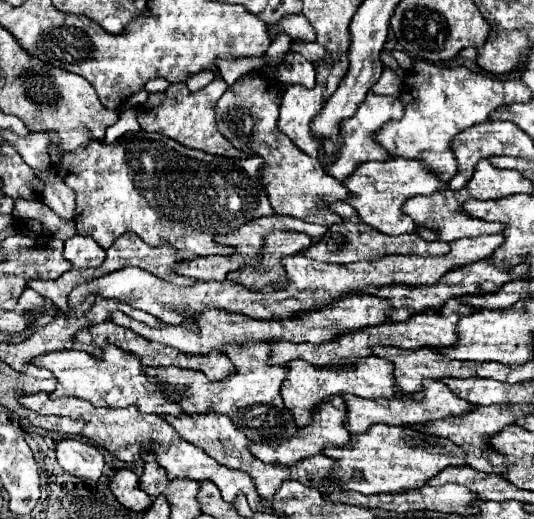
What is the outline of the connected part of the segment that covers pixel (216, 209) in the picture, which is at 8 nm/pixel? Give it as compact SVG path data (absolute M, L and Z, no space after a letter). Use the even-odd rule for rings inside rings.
M46 132L50 136L50 148L60 152L60 160L54 164L56 174L76 192L76 228L80 236L94 238L102 248L110 248L126 230L136 232L148 244L168 242L178 250L192 252L196 256L208 254L230 254L234 248L226 248L216 244L216 234L226 234L230 230L240 228L260 216L272 216L272 206L264 192L260 172L260 158L222 158L212 156L188 146L182 146L168 136L154 132L138 132L128 134L116 140L114 144L106 144L100 140L90 140L88 146L78 148L74 152L64 152L58 146L58 132ZM216 174L224 178L224 192L216 184ZM228 198L240 198L238 212L228 210Z

